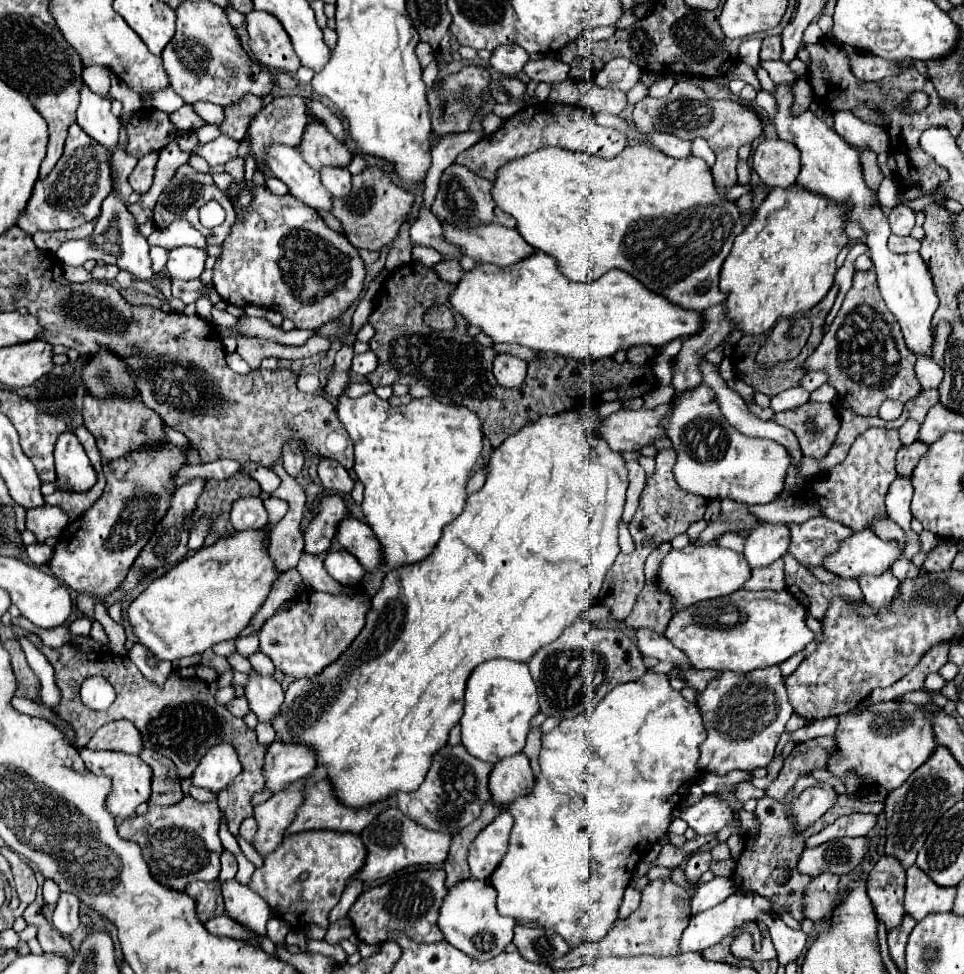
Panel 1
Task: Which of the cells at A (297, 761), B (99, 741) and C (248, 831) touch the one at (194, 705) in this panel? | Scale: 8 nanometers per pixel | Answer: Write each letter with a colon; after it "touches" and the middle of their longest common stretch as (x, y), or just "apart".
A: touches (261, 768)
B: touches (115, 720)
C: touches (242, 821)

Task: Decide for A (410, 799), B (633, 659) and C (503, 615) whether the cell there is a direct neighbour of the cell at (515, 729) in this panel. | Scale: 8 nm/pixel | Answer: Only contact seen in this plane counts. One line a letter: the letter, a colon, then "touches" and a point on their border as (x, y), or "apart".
A: touches (476, 757)
B: touches (535, 685)
C: touches (474, 669)

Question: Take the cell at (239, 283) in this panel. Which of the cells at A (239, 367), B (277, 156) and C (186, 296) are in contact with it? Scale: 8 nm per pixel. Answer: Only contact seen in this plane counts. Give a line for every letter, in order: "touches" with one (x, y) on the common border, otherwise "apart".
A: apart
B: touches (302, 203)
C: touches (216, 291)

